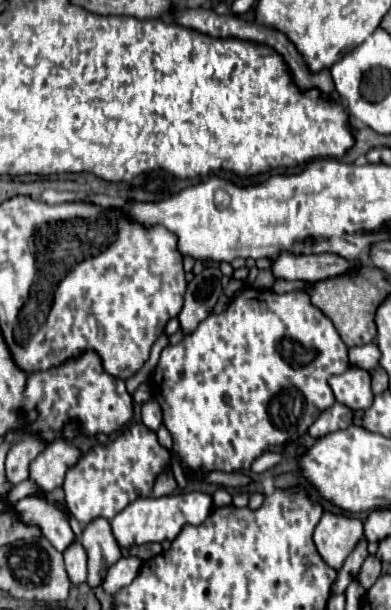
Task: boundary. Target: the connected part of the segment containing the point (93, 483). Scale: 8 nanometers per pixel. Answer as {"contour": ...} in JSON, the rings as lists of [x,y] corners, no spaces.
{"contour":[[[132,424],[114,442],[94,446],[90,452],[68,468],[66,480],[62,484],[66,494],[66,506],[80,524],[90,524],[96,518],[112,520],[126,504],[148,498],[154,480],[168,470],[172,452],[160,446],[156,432],[148,430],[144,424]]]}

